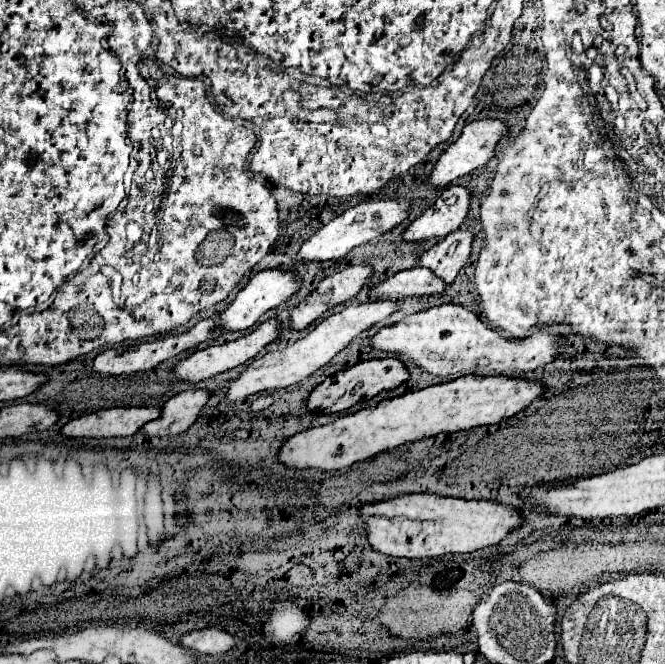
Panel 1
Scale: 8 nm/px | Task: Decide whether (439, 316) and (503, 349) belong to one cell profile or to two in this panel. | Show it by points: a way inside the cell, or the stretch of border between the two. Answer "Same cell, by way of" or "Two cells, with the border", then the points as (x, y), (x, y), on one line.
Same cell, by way of (440, 318)

